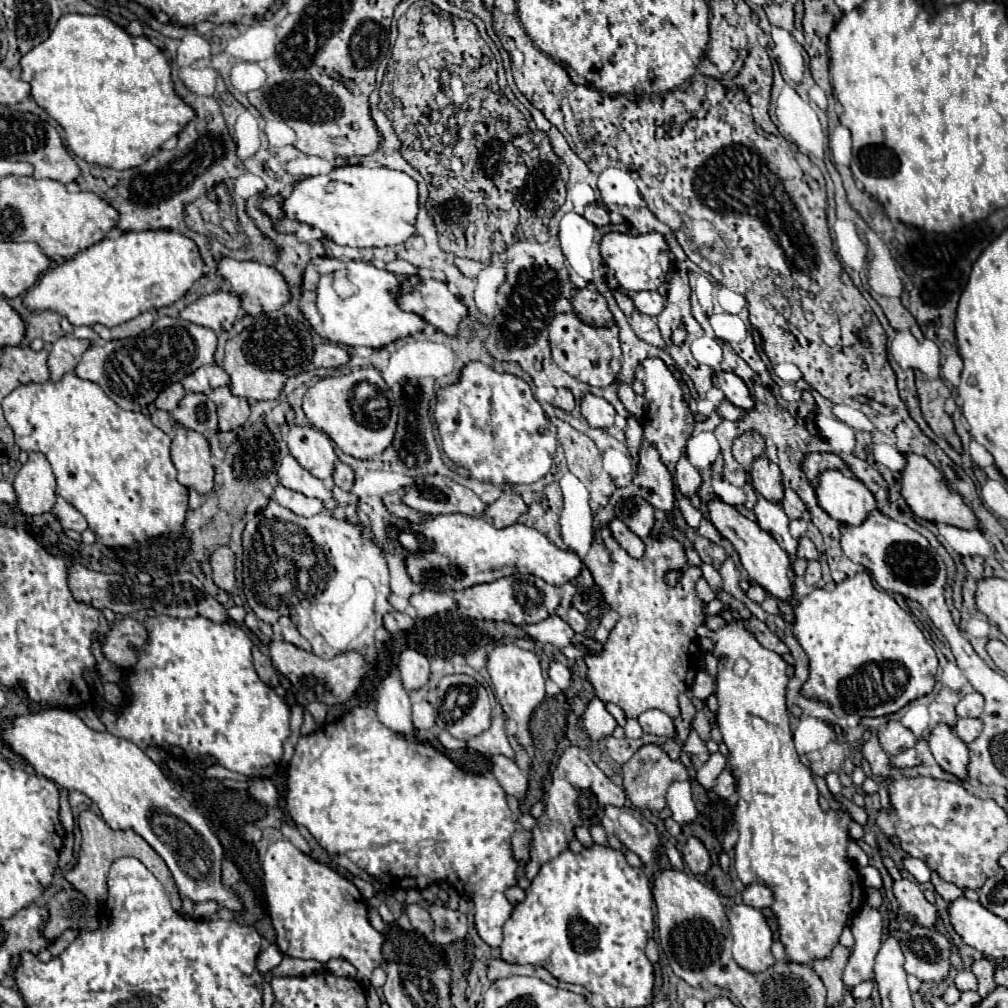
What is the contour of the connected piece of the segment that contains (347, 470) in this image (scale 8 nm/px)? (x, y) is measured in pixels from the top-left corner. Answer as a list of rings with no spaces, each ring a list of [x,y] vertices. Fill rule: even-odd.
[[[336,461],[336,469],[334,469],[334,483],[344,489],[350,491],[354,485],[354,469],[342,461]]]

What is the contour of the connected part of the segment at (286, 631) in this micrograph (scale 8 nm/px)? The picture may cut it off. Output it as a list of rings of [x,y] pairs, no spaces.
[[[282,617],[278,623],[280,623],[280,627],[282,627],[284,641],[288,641],[288,643],[292,643],[292,645],[296,645],[296,647],[300,647],[300,649],[312,651],[312,649],[310,649],[310,643],[308,643],[300,633],[298,633],[296,623],[294,623],[290,617]]]

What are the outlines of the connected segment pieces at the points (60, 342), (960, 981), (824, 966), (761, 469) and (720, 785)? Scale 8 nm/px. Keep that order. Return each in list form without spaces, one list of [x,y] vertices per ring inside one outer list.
[[[62,335],[58,337],[52,347],[50,347],[50,357],[48,357],[48,367],[50,367],[50,379],[58,381],[62,379],[64,373],[72,371],[78,361],[82,359],[84,351],[92,343],[86,339],[76,339],[72,335]]]
[[[970,969],[958,971],[954,983],[956,983],[956,987],[958,987],[960,991],[968,991],[968,989],[976,989],[976,987],[978,987],[978,979],[976,979],[976,975],[974,975]]]
[[[836,945],[834,951],[826,959],[814,959],[814,969],[822,977],[826,989],[828,989],[828,1007],[838,1005],[838,1001],[844,995],[844,983],[842,983],[842,973],[850,957],[850,949],[844,945]]]
[[[758,457],[752,463],[750,479],[752,479],[752,487],[756,489],[756,493],[760,493],[762,497],[766,497],[768,501],[774,501],[774,503],[782,501],[782,497],[784,497],[782,471],[778,471],[776,463],[772,463],[766,457]]]
[[[726,767],[720,775],[718,775],[718,781],[716,781],[716,787],[714,787],[714,793],[720,795],[722,799],[728,799],[730,795],[736,793],[736,779],[730,771],[730,767]]]

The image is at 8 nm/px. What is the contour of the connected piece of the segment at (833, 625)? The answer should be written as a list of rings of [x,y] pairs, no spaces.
[[[856,573],[838,583],[834,591],[814,589],[810,595],[794,605],[796,621],[794,635],[806,655],[810,657],[810,677],[802,687],[806,697],[828,703],[830,707],[844,707],[860,717],[882,717],[896,713],[910,701],[928,695],[936,683],[938,657],[934,647],[926,641],[912,615],[904,611],[886,591],[876,589],[868,573]]]

